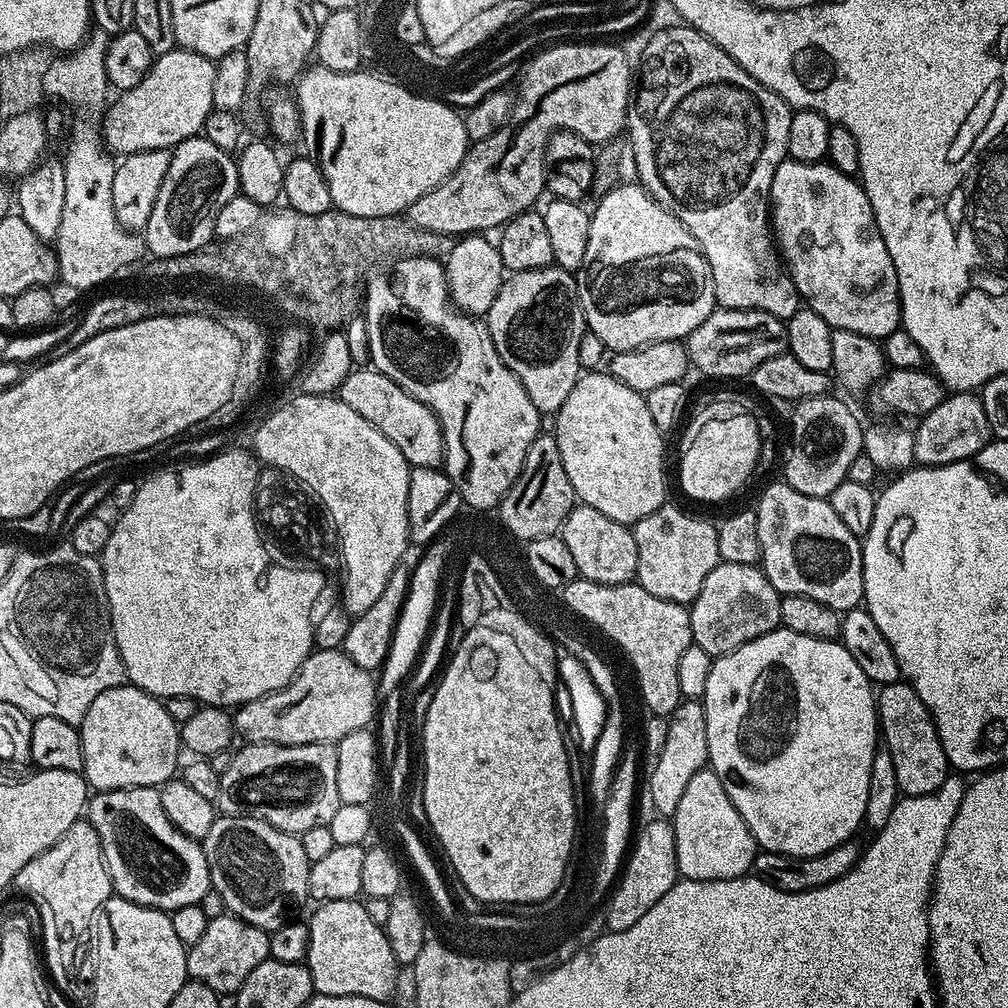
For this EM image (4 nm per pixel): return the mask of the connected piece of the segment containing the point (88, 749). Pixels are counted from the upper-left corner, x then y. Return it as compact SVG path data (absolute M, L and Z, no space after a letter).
M131 682L102 690L90 702L78 731L84 759L82 775L89 789L109 792L115 788L156 788L177 775L182 753L178 723L157 697Z

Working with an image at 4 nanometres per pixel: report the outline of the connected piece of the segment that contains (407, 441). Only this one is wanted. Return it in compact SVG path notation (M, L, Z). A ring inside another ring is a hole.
M372 366L357 367L340 387L338 399L350 406L354 414L362 414L366 422L370 422L387 440L394 442L411 467L440 468L443 465L444 430L439 417L386 374Z

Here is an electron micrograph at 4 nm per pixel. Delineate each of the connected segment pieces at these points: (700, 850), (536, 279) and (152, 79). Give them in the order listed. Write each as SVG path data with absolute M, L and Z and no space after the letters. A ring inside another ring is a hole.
M705 770L690 778L686 794L678 802L670 823L676 834L676 867L685 880L729 880L753 871L752 863L756 860L758 845L752 837L752 831L746 826L742 814L730 802L724 789L724 783L716 777L715 772Z
M549 266L530 270L529 272L514 272L505 279L504 285L498 290L494 302L486 317L486 327L502 362L522 382L530 402L534 402L541 414L559 412L562 402L574 390L577 380L582 375L578 346L586 331L584 311L580 305L580 288L573 273L565 268Z
M173 50L155 57L152 61L152 69L146 74L146 78L142 78L142 82L138 82L136 91L129 92L128 96L124 96L124 100L116 96L107 105L109 108L108 113L104 116L104 126L102 122L103 143L113 153L120 152L119 154L124 156L146 150L158 150L159 148L171 150L175 148L177 144L197 135L203 129L208 117L206 110L213 107L212 99L214 98L215 85L216 64L202 54L187 50Z

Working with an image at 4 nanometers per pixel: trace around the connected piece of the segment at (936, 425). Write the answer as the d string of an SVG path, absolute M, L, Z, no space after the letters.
M960 390L955 393L957 396L949 395L934 410L923 413L920 425L914 429L914 456L915 463L920 466L939 468L941 464L953 464L959 460L971 460L993 439L992 427L986 418L984 401L975 391Z

